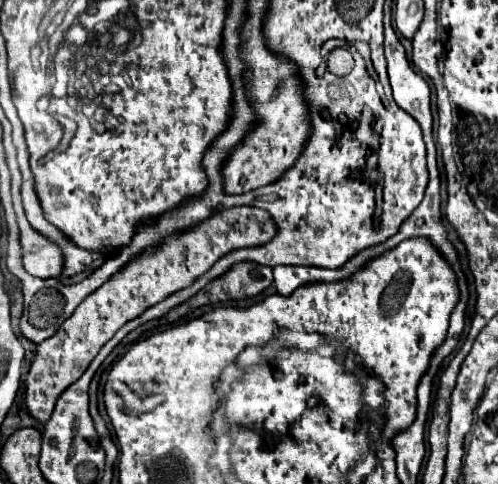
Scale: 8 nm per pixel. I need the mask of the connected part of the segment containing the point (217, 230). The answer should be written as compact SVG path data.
M237 206L203 220L197 228L181 232L181 236L167 238L159 248L153 248L153 252L145 252L141 260L129 262L121 272L117 272L117 276L113 276L113 280L89 294L51 338L37 346L25 380L25 406L29 416L45 424L51 418L61 392L81 378L103 344L109 342L123 324L139 318L147 308L193 284L229 252L263 246L271 242L275 234L277 226L269 212L253 206Z

